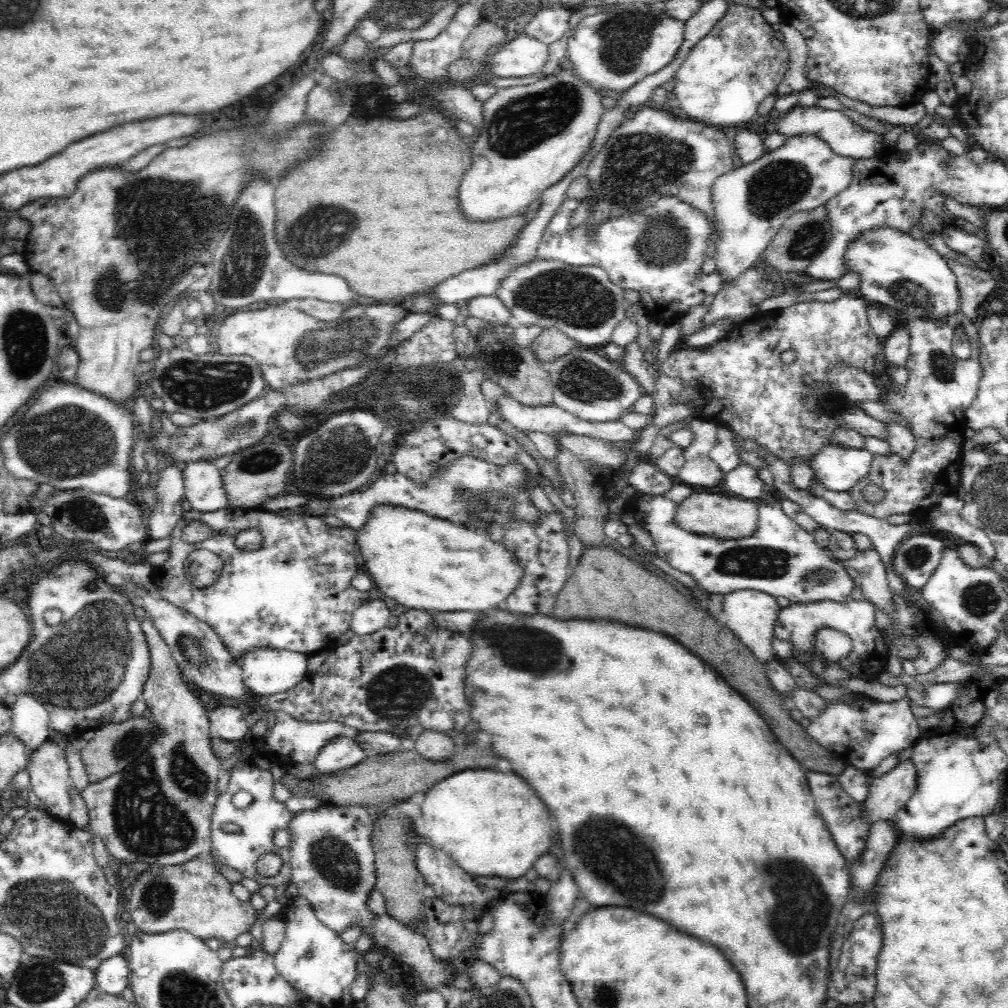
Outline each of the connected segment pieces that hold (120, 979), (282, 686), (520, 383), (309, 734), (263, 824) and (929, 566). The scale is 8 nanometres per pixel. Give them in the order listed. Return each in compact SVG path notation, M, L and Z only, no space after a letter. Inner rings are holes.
M121 953L100 961L93 972L95 986L110 995L122 995L131 976L127 957L123 957Z
M256 647L240 657L244 683L256 696L284 692L305 678L306 653Z
M515 323L506 324L489 324L488 329L478 329L475 335L475 346L474 351L466 358L460 358L462 362L462 370L468 370L468 372L482 372L482 376L498 386L502 386L504 390L508 390L511 398L520 402L524 406L530 408L538 408L538 406L554 406L555 402L553 399L553 384L550 379L550 373L548 372L547 364L542 364L538 361L536 353L532 351L531 344L527 345L525 348L521 348L518 343L516 343L516 337L514 337L514 327L515 333L516 325Z
M275 711L276 725L268 735L260 737L249 742L252 751L256 755L266 756L272 763L278 763L287 767L296 762L304 762L306 764L313 764L317 750L320 750L327 740L332 740L336 735L344 735L352 737L358 732L354 729L344 726L339 722L308 722L299 721L286 712Z
M238 762L234 765L230 771L227 791L225 794L219 794L210 819L211 849L208 855L215 862L230 866L236 872L240 872L242 878L252 878L260 887L274 886L274 888L278 888L282 885L291 886L289 845L276 847L272 842L272 834L280 828L287 830L288 821L291 820L293 814L285 809L284 804L272 797L272 786L272 776L268 771L260 770L248 762ZM243 790L252 796L252 801L248 806L240 809L234 805L232 798L235 793ZM268 852L276 854L282 860L282 865L277 874L262 876L256 871L256 862Z
M913 535L905 538L893 554L892 569L912 590L922 588L942 558L945 541L937 536Z

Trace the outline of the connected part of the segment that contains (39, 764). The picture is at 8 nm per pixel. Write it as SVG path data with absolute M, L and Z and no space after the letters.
M51 738L41 742L27 754L25 770L31 790L47 805L47 813L69 822L72 801L68 787L72 785L63 745Z

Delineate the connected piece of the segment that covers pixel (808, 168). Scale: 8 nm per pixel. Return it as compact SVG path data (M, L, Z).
M800 133L786 137L783 143L774 151L766 150L753 164L736 165L732 172L714 181L712 203L719 230L715 272L724 281L732 282L755 266L754 260L792 214L826 206L854 180L857 160L835 154L820 137Z

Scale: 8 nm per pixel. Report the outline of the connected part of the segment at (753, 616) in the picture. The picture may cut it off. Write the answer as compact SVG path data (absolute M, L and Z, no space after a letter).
M738 589L723 595L722 608L727 628L734 632L762 664L766 665L776 659L770 642L774 637L774 621L780 607L773 596L757 590Z

